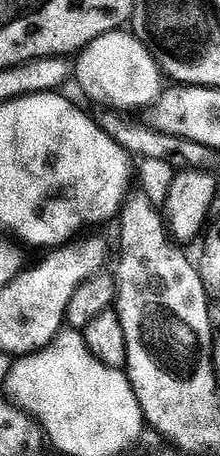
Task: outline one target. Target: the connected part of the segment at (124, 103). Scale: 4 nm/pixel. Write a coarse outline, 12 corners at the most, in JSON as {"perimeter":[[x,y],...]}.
{"perimeter":[[119,28],[72,66],[87,99],[118,112],[157,99],[164,75]]}

